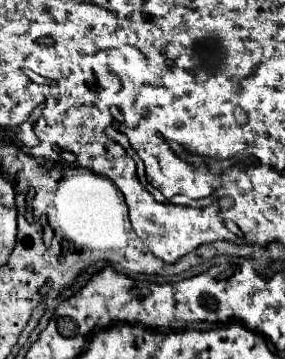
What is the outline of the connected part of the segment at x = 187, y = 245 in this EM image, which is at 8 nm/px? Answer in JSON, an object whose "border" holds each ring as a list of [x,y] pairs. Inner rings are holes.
{"border":[[[125,195],[129,207],[129,219],[135,233],[141,241],[151,249],[153,255],[163,259],[165,263],[177,263],[183,255],[195,251],[199,245],[213,243],[213,241],[233,241],[243,243],[241,237],[233,235],[225,223],[223,215],[219,215],[217,207],[177,207],[177,205],[159,205],[153,195]]]}

